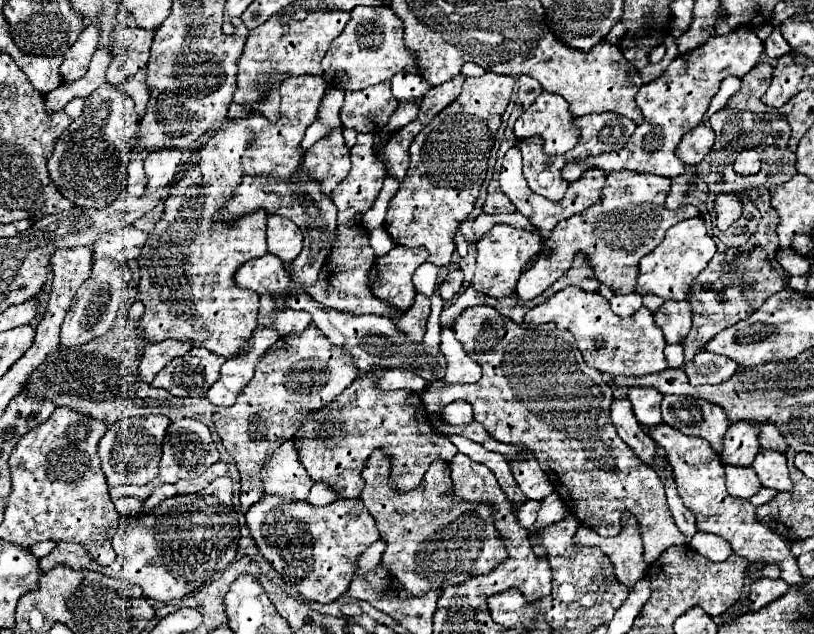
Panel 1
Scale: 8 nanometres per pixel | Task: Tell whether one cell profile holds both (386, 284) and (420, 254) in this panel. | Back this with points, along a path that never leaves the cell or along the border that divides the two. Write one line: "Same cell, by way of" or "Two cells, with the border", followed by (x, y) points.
Same cell, by way of (405, 270)

